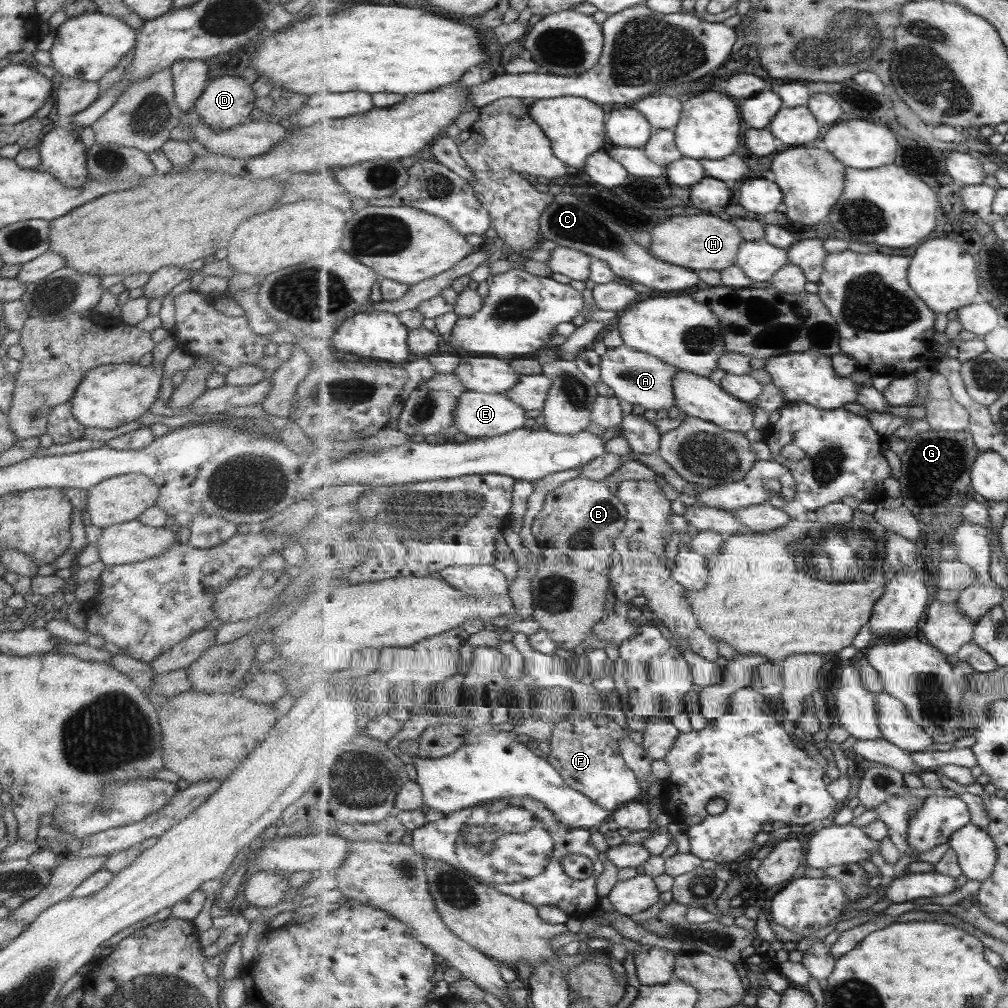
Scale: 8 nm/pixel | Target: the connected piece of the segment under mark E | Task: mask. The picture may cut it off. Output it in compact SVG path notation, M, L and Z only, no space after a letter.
M467 391L459 399L454 410L454 426L468 438L501 436L525 426L526 409L515 404L506 394L485 394L482 392Z

